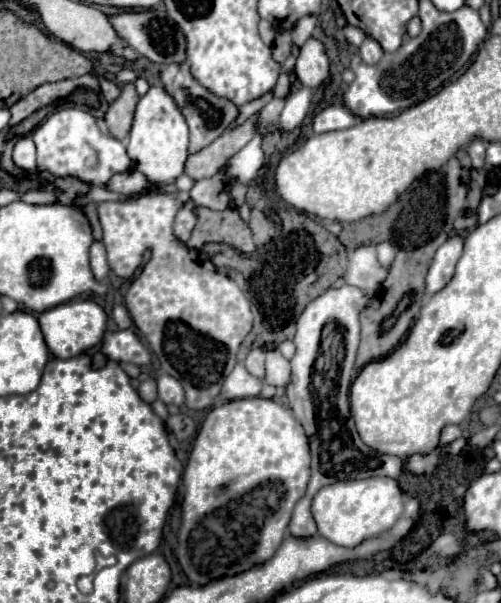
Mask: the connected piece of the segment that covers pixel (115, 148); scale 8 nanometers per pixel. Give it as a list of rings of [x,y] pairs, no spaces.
[[[66,107],[52,113],[38,125],[38,129],[34,129],[32,139],[38,151],[38,169],[50,173],[52,177],[74,177],[90,187],[104,187],[112,175],[134,167],[126,153],[126,145],[110,133],[100,131],[100,125],[92,113],[76,107]]]

